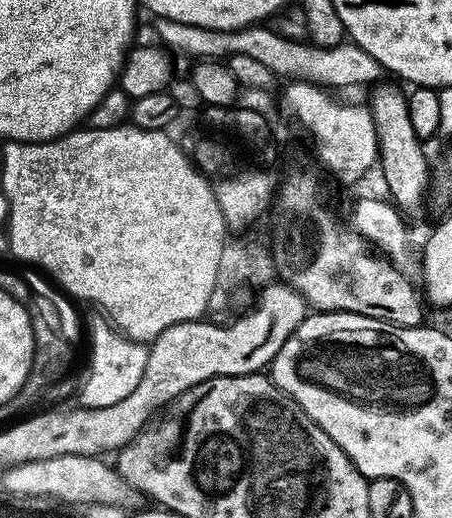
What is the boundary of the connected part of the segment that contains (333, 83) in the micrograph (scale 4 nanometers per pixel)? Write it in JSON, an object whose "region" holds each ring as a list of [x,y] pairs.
{"region":[[[154,20],[155,31],[161,42],[168,50],[189,55],[192,59],[221,59],[235,54],[248,55],[266,65],[274,76],[301,75],[309,81],[317,82],[327,89],[335,87],[359,87],[376,84],[383,75],[383,70],[377,59],[372,59],[367,51],[350,41],[342,41],[333,47],[318,47],[312,43],[303,45],[291,41],[277,33],[268,26],[256,25],[245,29],[221,32],[218,29],[195,27],[191,24],[176,23],[175,20]]]}

